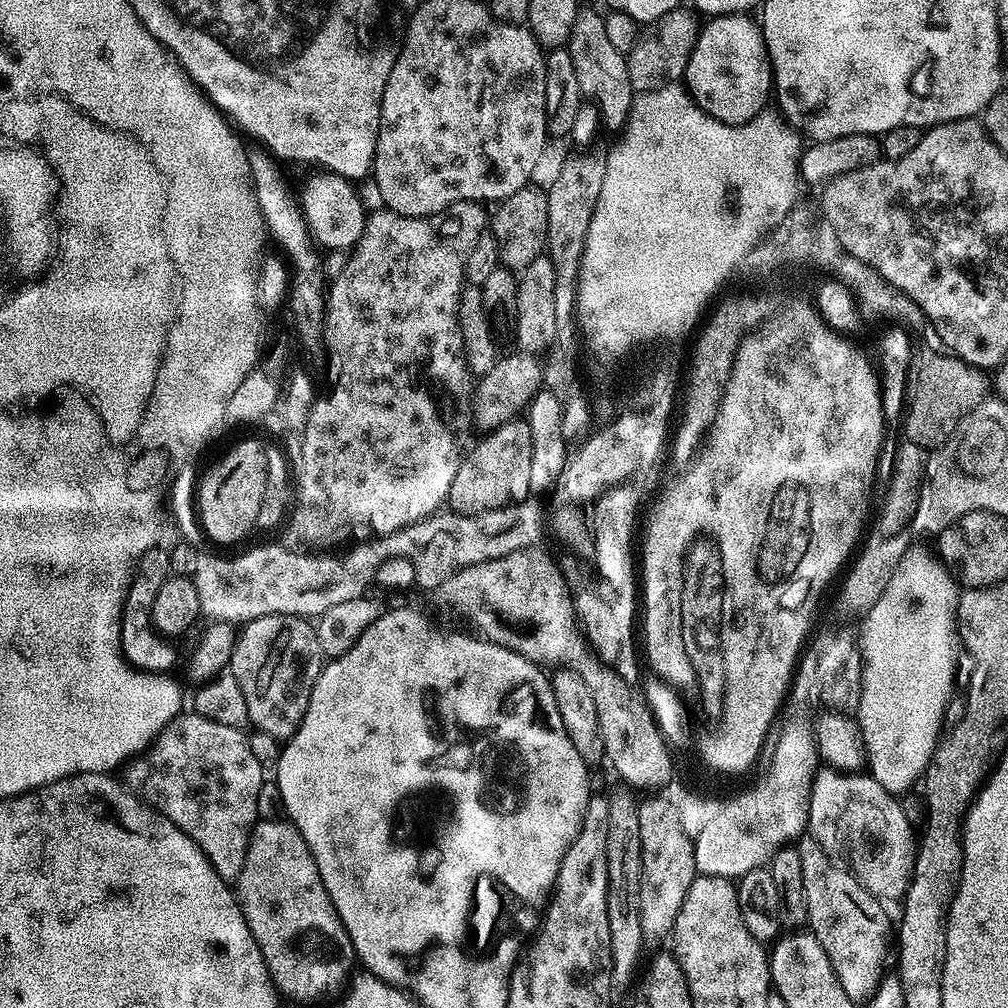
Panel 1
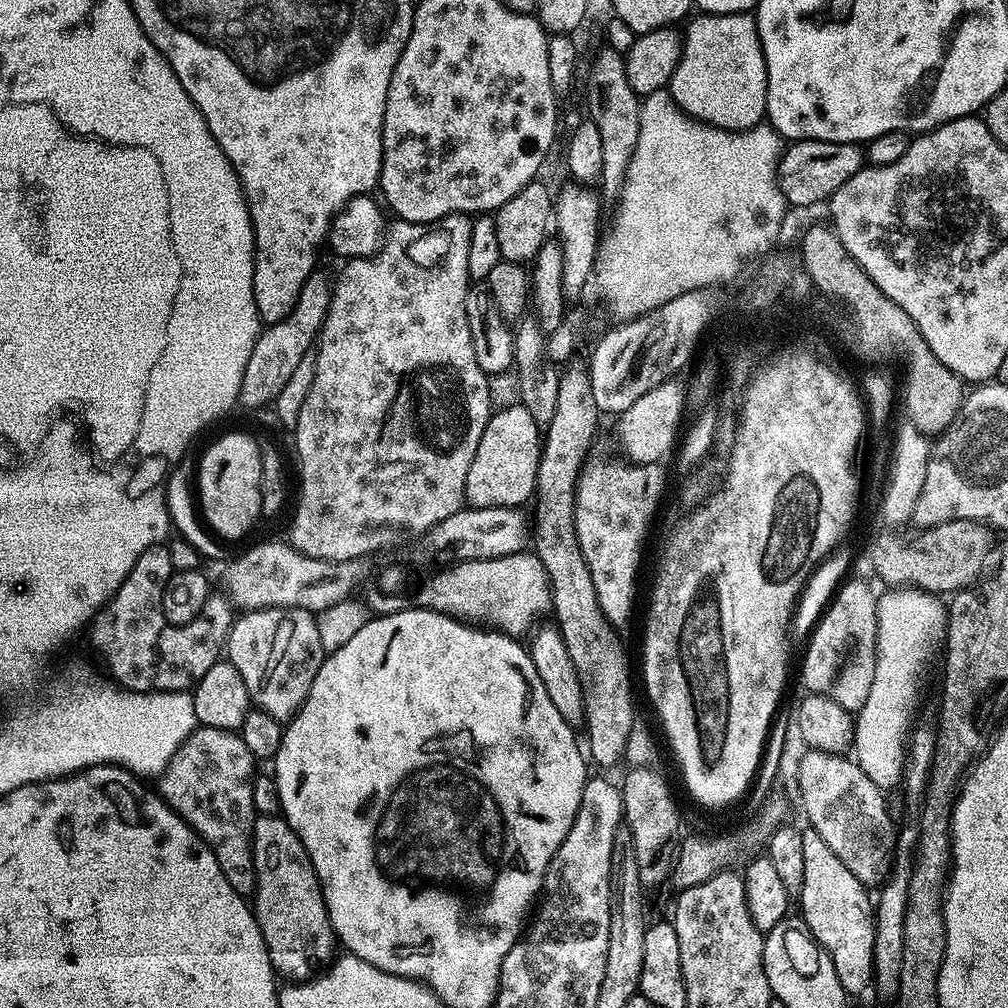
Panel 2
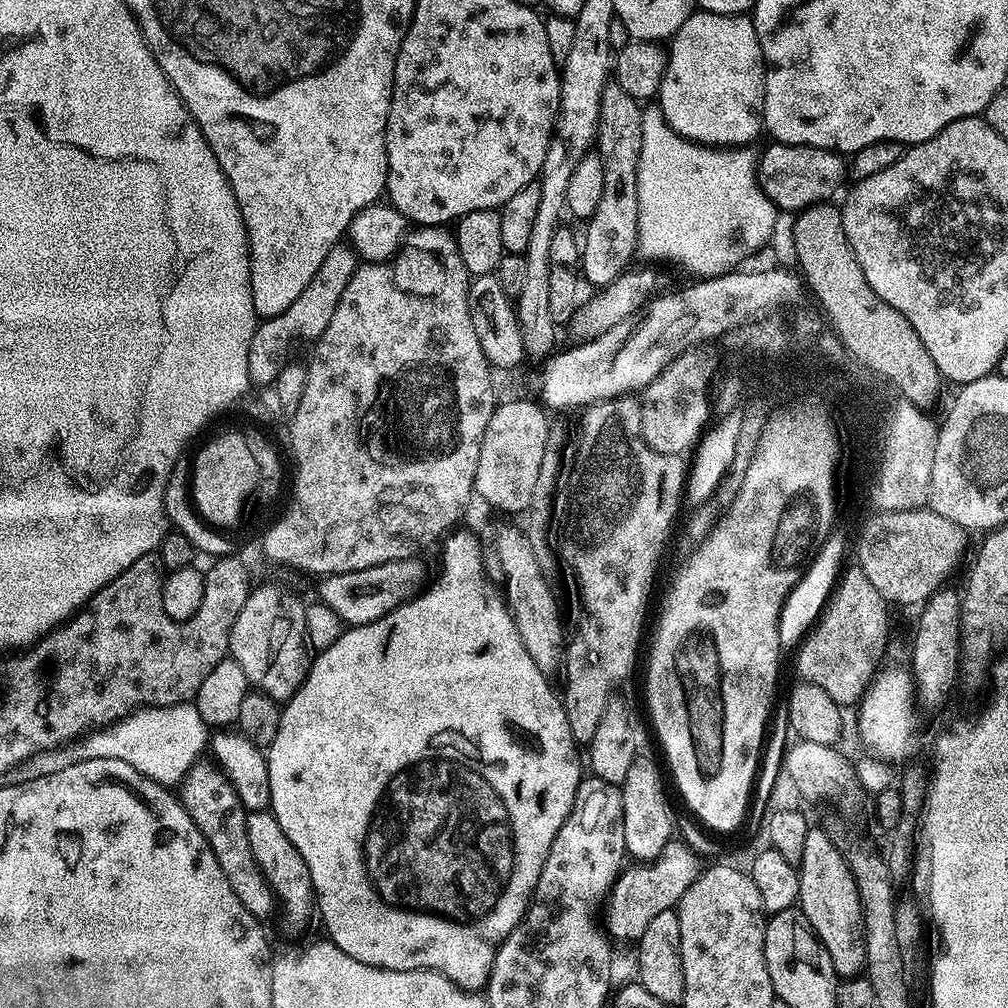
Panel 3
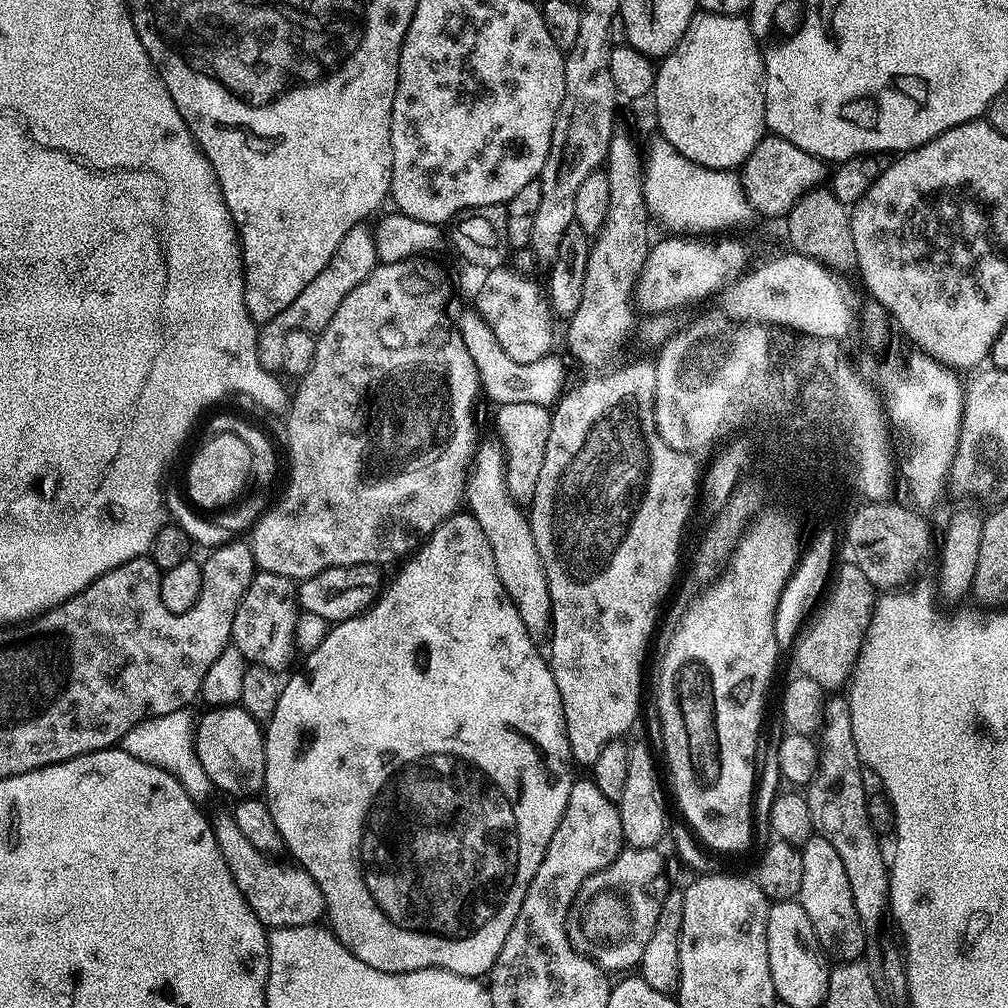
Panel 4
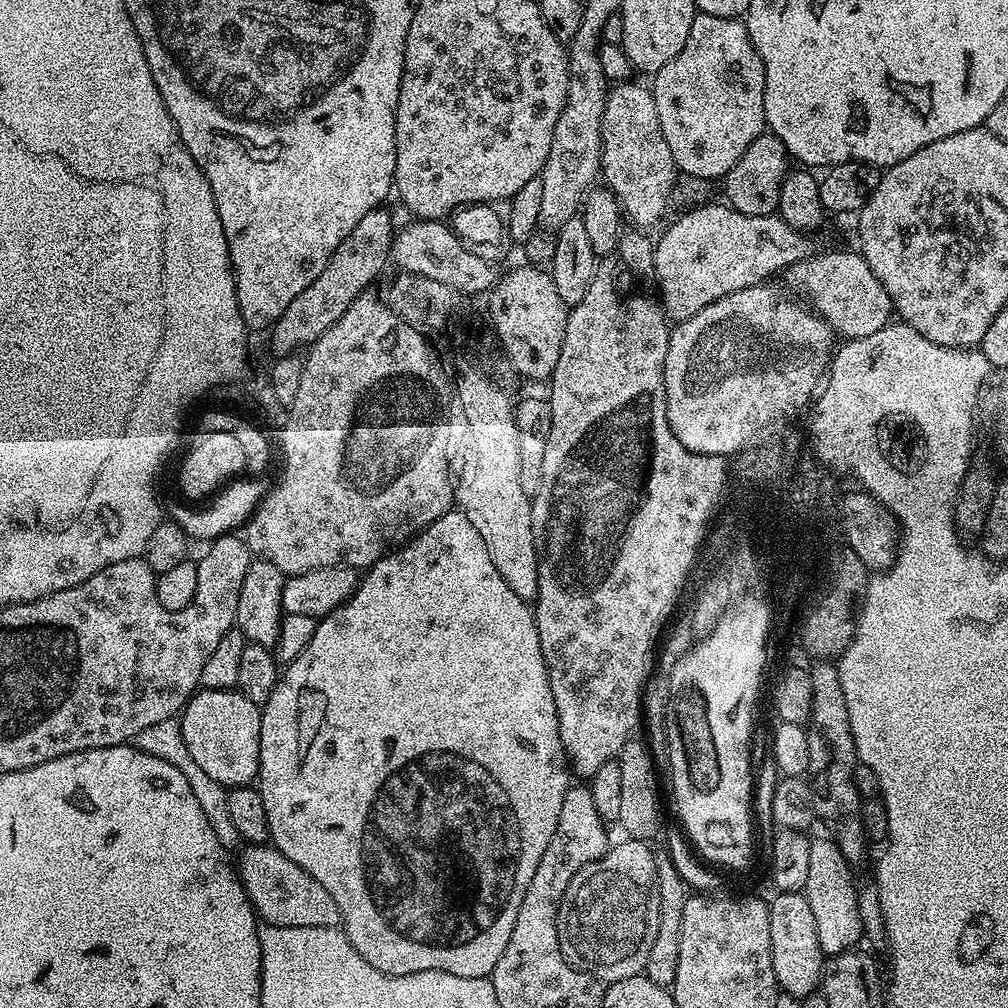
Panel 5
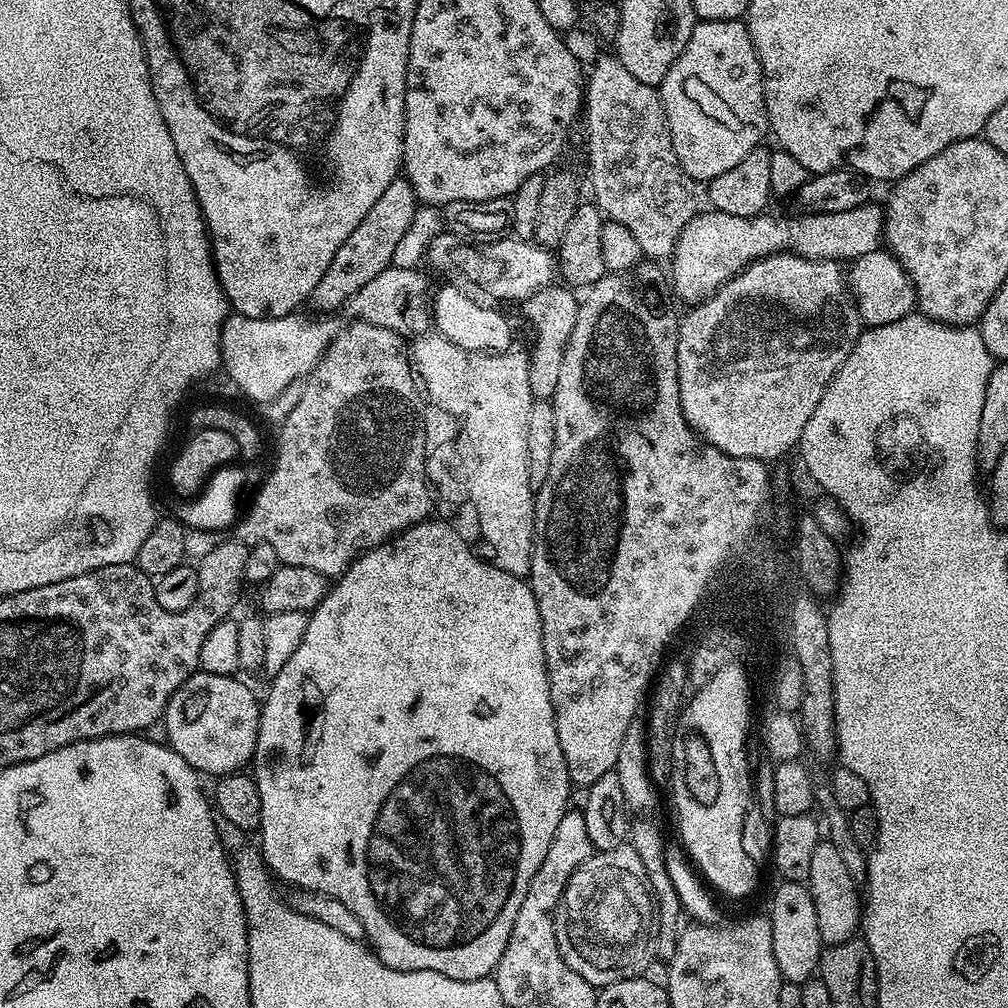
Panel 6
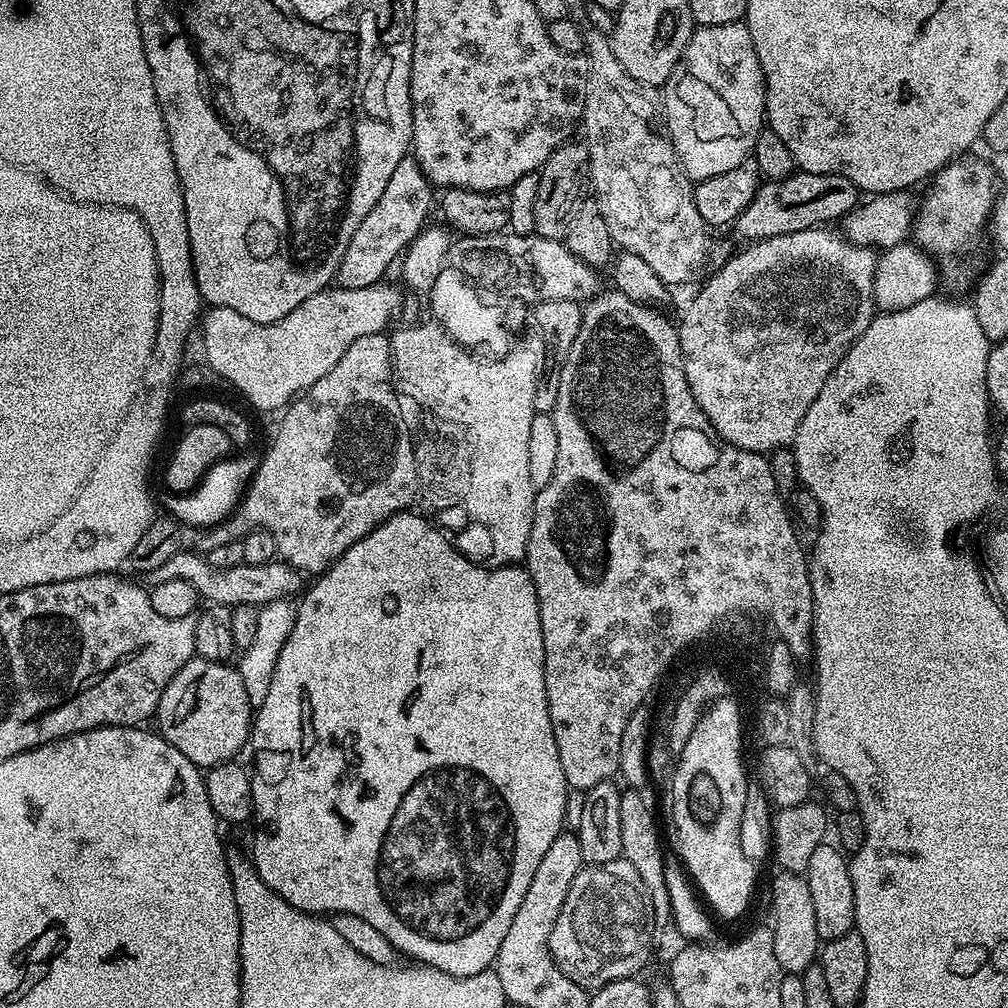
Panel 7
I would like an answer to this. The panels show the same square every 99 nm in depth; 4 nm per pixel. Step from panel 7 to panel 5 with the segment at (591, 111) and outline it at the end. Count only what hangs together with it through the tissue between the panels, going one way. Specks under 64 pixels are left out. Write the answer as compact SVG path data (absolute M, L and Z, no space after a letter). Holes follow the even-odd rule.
M616 82L608 89L608 97L606 98L606 106L602 110L602 154L600 155L600 171L602 173L603 183L618 198L621 209L629 221L632 220L637 229L649 230L668 212L668 203L672 200L672 191L676 188L676 176L678 177L678 169L674 158L670 154L670 146L666 146L666 134L662 134L662 122L658 122L658 106L654 106L654 98L651 91L647 87L644 88L640 84L632 84L633 82Z

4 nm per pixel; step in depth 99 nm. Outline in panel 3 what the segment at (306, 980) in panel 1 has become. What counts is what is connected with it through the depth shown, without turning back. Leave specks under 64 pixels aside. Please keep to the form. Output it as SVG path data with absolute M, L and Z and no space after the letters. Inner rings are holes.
M271 811L248 812L246 830L250 838L250 850L254 850L254 858L268 879L272 895L278 901L278 916L284 919L284 924L290 931L296 932L314 920L314 893L310 866L306 866L306 858L298 854L294 842L282 834L282 826L278 826L278 818Z

